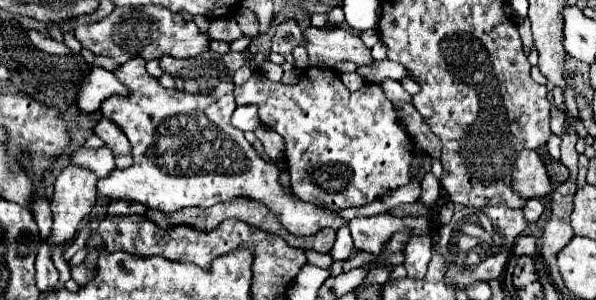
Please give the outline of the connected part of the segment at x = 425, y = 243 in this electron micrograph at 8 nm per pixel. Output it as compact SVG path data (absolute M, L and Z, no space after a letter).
M415 236L405 246L405 270L409 278L423 278L431 260L431 236Z

